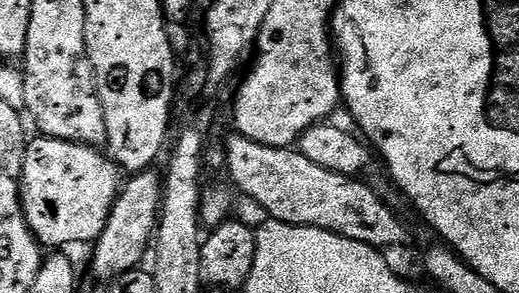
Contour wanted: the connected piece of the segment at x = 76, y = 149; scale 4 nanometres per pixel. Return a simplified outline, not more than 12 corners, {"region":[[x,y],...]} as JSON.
{"region":[[25,147],[21,210],[38,245],[95,243],[119,192],[99,149]]}

